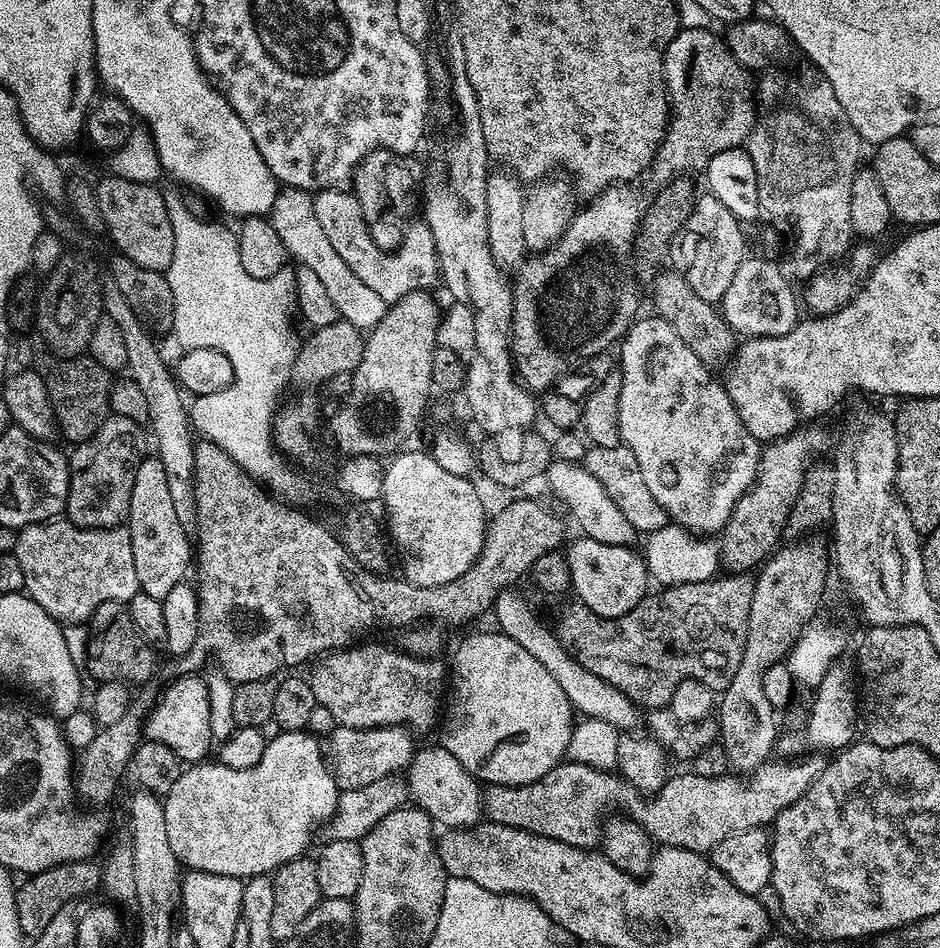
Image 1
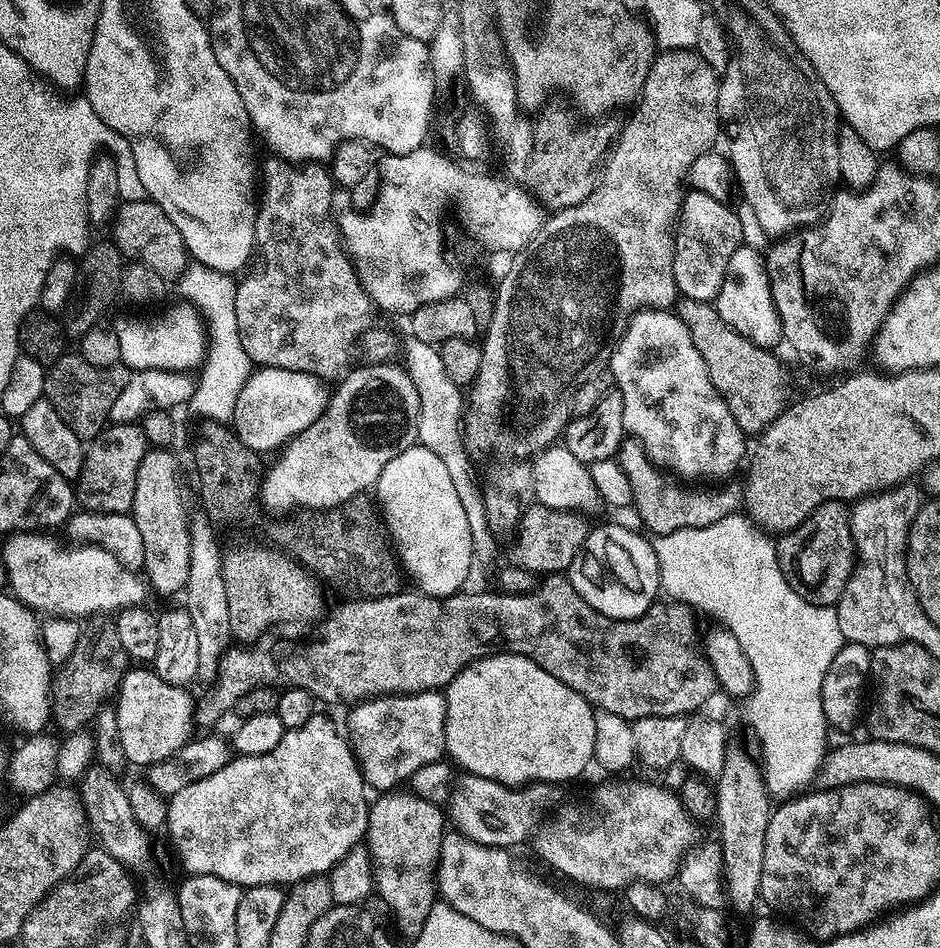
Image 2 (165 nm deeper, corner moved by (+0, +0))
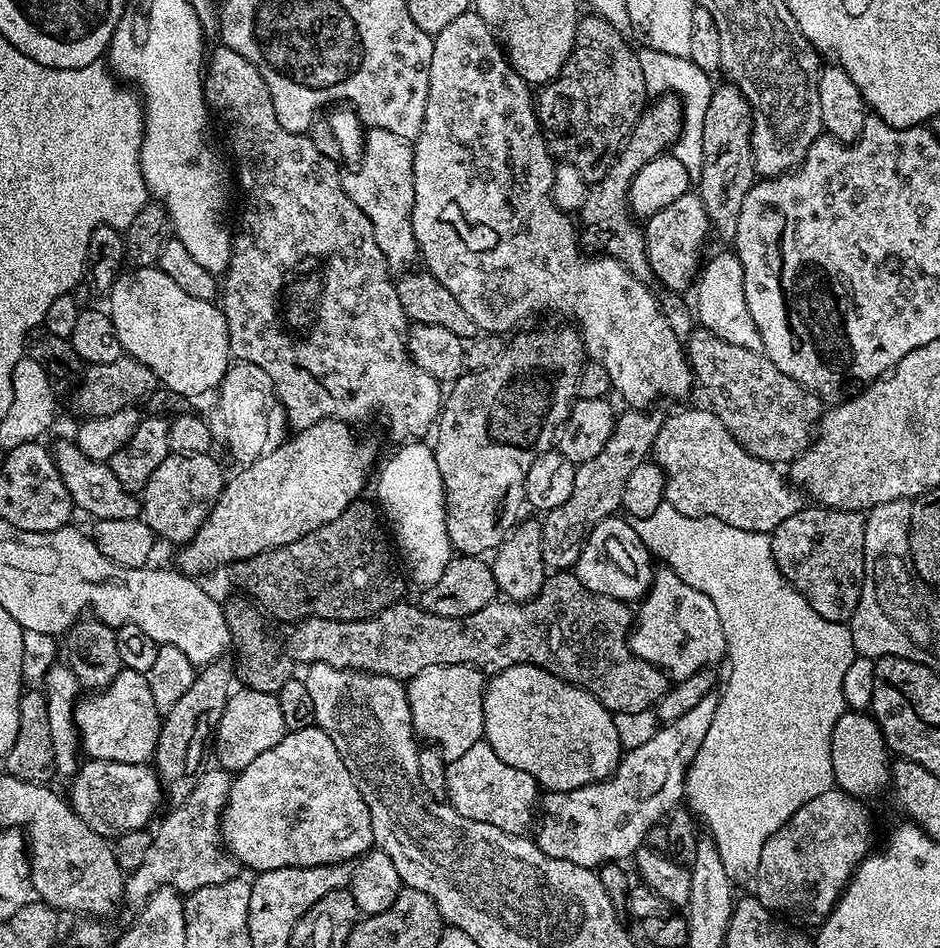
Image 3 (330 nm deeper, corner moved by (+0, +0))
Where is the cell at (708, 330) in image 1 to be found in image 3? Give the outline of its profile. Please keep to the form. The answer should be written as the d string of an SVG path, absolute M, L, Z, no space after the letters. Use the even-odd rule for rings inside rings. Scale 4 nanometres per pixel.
M699 326L693 328L687 338L686 355L692 365L693 377L708 395L707 403L711 411L715 412L718 418L722 418L730 434L734 434L734 438L747 452L762 458L768 464L784 466L795 460L808 447L814 436L814 425L822 415L821 397L794 382L794 378L782 374L782 370L774 366L770 357L763 352L746 350L746 346L734 346L734 342L726 342L708 328Z

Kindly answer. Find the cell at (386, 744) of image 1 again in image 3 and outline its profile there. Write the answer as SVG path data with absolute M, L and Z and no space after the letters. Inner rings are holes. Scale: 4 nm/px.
M431 664L407 681L406 687L413 733L421 741L429 740L445 761L462 758L483 737L486 676L481 669L470 664Z

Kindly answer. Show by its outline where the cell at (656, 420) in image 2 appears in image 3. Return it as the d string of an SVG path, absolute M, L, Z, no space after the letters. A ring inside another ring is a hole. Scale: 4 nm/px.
M469 10L463 12L446 30L442 30L432 41L432 57L430 58L430 90L426 98L426 114L422 122L422 130L417 134L412 149L414 154L414 206L412 207L412 225L414 226L414 238L419 255L424 256L427 271L431 272L454 298L462 305L462 310L474 318L477 329L488 334L496 334L499 328L508 328L515 320L524 320L531 312L544 312L555 304L573 304L576 307L576 316L580 319L579 335L586 349L587 355L592 356L603 368L606 374L610 374L610 385L620 391L620 396L625 400L625 405L636 410L644 410L655 400L663 396L684 396L694 388L692 365L688 362L685 345L670 330L670 322L664 317L662 304L659 299L652 297L652 292L645 281L639 280L632 275L628 268L620 260L613 256L597 255L597 260L587 260L580 253L581 245L578 243L578 228L573 217L564 211L552 200L552 187L557 167L557 161L548 149L544 141L544 133L540 131L540 123L536 117L536 105L534 103L533 89L517 74L515 68L508 63L506 53L498 43L493 31L486 21L475 12Z

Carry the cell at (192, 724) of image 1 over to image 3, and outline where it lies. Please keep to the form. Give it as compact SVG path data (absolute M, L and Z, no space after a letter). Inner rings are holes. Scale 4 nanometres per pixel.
M121 667L102 694L89 696L89 700L81 699L75 709L83 755L93 760L148 764L156 755L162 710L154 702L154 694L150 694L147 675Z

